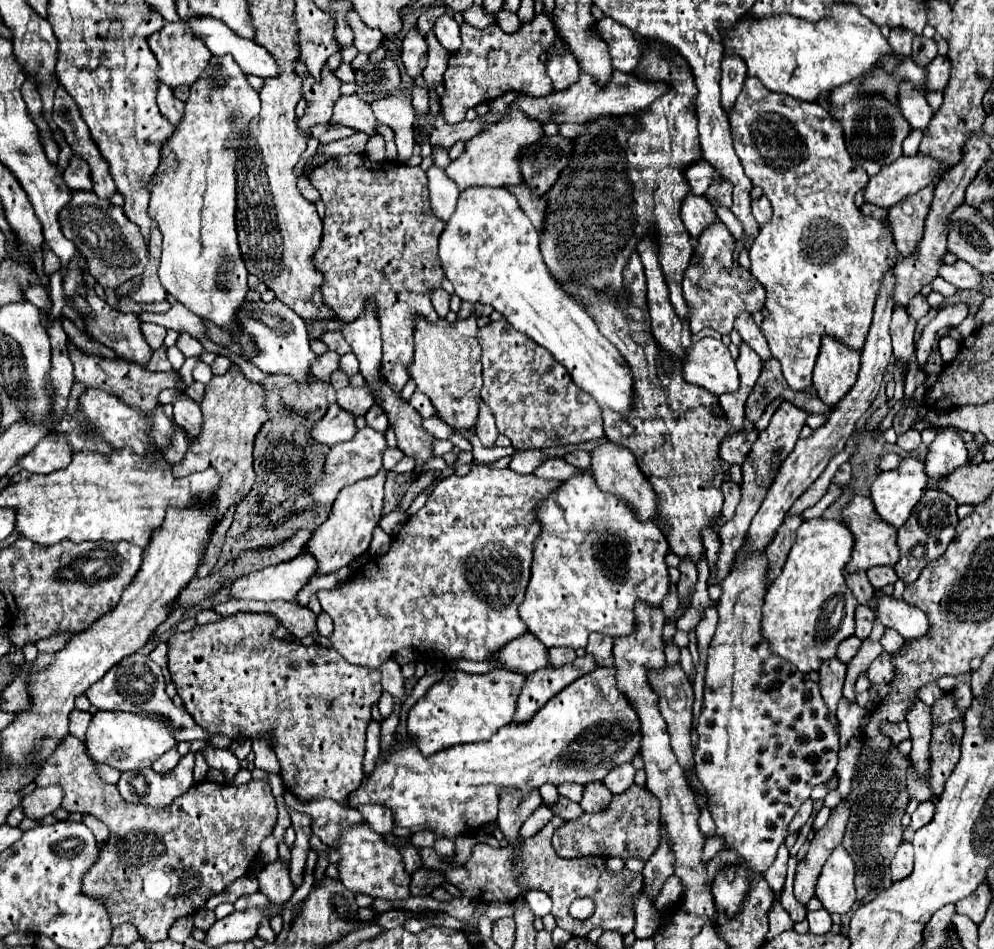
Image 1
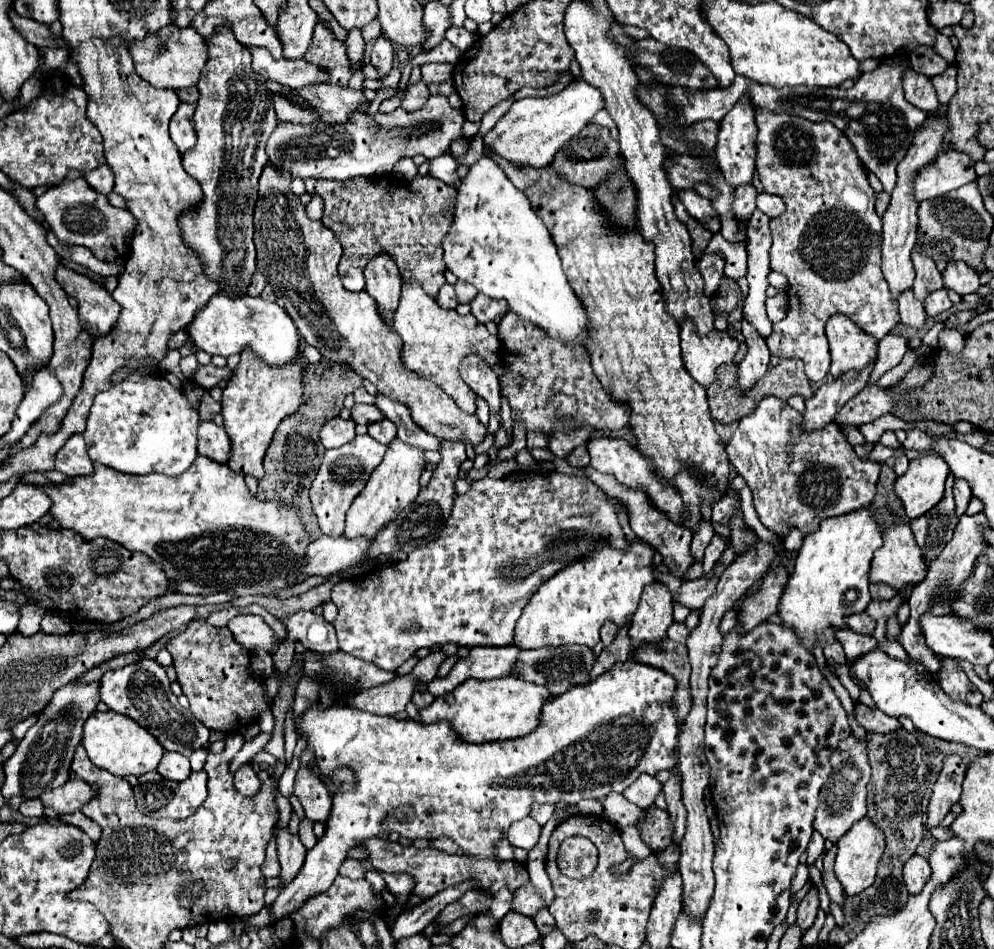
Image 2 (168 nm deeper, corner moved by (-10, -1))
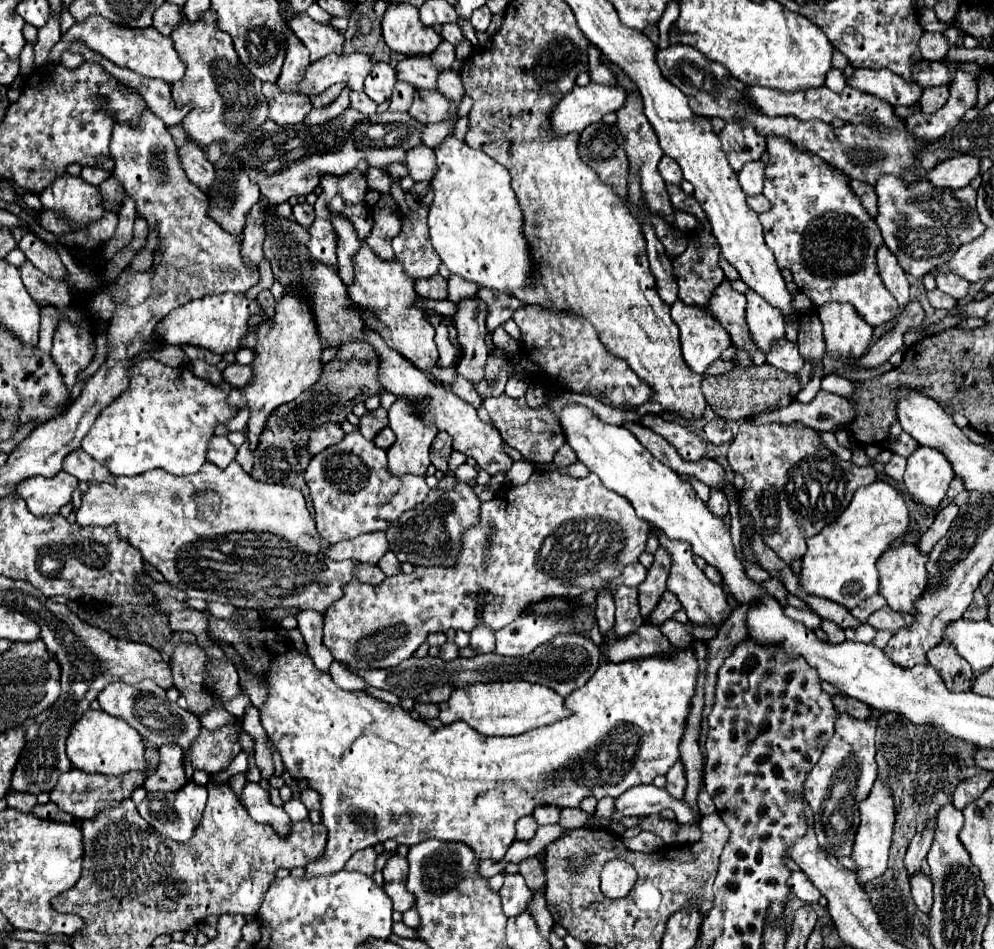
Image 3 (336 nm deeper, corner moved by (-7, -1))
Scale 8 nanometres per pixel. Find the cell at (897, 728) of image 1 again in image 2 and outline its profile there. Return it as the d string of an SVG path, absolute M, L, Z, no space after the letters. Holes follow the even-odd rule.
M864 704L854 706L854 716L856 722L866 730L866 732L878 732L878 734L888 734L890 730L900 728L900 722L886 716L884 712L878 712L878 708L870 708Z

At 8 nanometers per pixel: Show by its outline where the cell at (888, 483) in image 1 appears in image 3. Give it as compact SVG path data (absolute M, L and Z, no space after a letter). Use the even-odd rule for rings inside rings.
M919 446L917 452L907 458L903 484L915 502L925 508L935 508L943 500L953 476L953 468L945 456Z

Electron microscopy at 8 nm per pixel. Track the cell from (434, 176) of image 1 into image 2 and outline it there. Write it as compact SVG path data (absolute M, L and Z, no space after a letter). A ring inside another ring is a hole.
M442 154L442 156L436 156L434 160L430 160L428 174L434 176L436 180L442 180L442 182L454 186L454 188L460 184L460 180L456 176L456 162L448 154Z

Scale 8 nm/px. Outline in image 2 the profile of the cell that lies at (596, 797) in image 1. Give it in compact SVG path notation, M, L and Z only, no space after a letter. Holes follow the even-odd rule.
M616 792L606 796L602 804L604 804L602 816L610 820L610 824L614 824L616 828L624 828L628 824L640 824L646 818L646 812L642 808L628 802L622 794L616 794Z

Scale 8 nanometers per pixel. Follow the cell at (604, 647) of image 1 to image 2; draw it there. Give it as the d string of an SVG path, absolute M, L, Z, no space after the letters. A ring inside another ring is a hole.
M606 620L606 622L604 622L604 626L602 626L602 630L600 630L602 644L604 644L604 646L610 646L610 644L612 644L612 640L614 640L614 636L616 636L616 632L618 632L618 626L616 626L614 622Z

